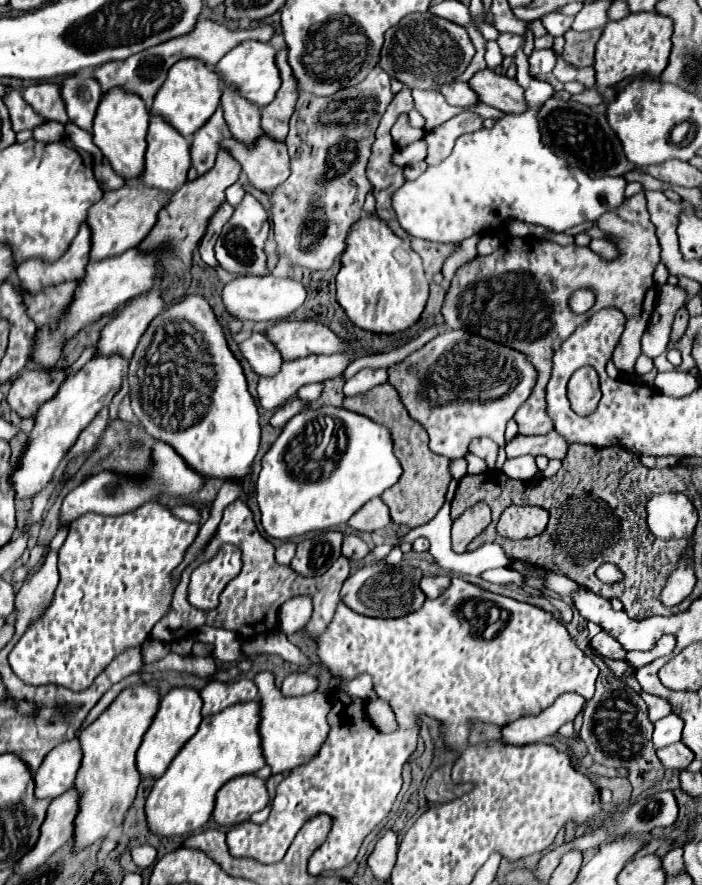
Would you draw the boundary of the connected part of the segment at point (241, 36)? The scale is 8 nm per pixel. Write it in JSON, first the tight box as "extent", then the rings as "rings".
{"extent":[91,20,273,110],"rings":[[[199,20],[195,30],[187,36],[179,36],[179,38],[173,38],[173,40],[167,40],[155,48],[147,48],[135,56],[131,56],[129,60],[123,60],[123,62],[107,62],[99,68],[93,70],[91,78],[95,78],[99,82],[99,86],[103,88],[103,94],[107,94],[111,88],[123,88],[125,92],[129,94],[135,94],[139,96],[147,110],[151,108],[151,100],[155,96],[155,92],[161,88],[161,84],[165,82],[165,76],[167,76],[167,70],[177,62],[177,60],[183,60],[183,58],[199,58],[203,60],[209,68],[215,68],[215,64],[231,50],[235,48],[237,44],[241,44],[243,40],[259,40],[259,42],[269,42],[273,38],[273,28],[271,26],[259,26],[259,28],[247,28],[247,30],[229,30],[225,26],[219,26],[217,22],[213,20]]]}

